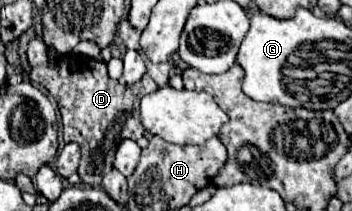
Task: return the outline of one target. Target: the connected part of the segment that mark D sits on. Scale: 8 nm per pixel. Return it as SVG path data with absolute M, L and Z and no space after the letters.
M40 37L32 39L28 45L28 61L32 65L30 79L42 85L58 103L64 127L64 141L76 141L82 147L82 159L78 175L86 185L100 185L102 177L112 169L116 147L122 139L138 141L144 135L144 127L132 127L124 123L124 87L108 77L106 63L70 55L62 67L48 65L46 45Z

